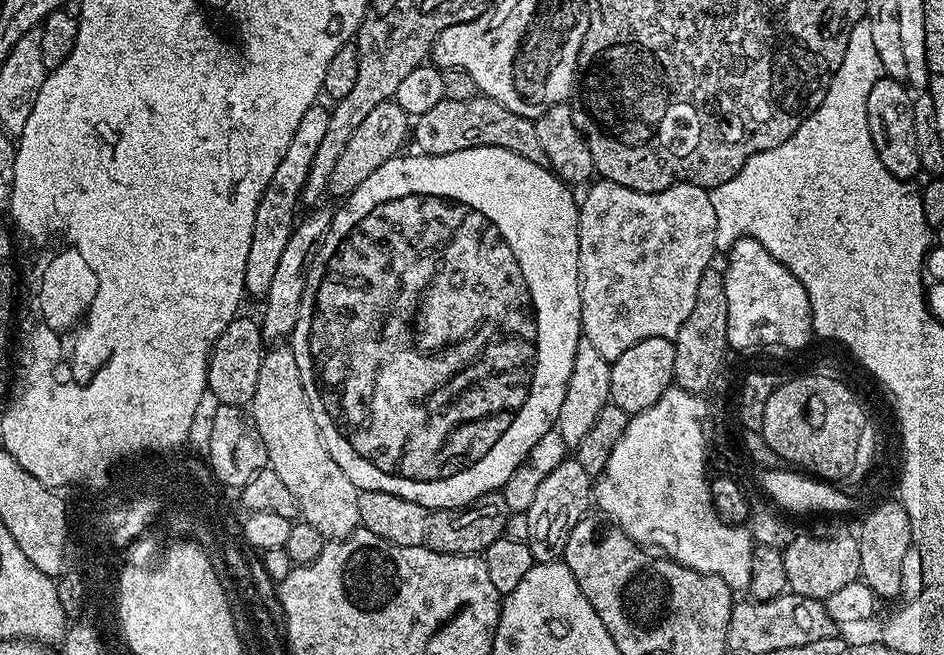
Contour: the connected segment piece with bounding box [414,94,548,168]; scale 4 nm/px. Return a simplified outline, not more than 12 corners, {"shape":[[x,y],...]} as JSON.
{"shape":[[478,94],[415,117],[426,156],[482,146],[548,168],[533,121]]}

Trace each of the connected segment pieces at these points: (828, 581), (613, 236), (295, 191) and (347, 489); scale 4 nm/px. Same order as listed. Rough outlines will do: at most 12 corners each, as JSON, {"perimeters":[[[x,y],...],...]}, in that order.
{"perimeters":[[[844,524],[797,531],[783,554],[789,589],[825,601],[860,579]],[[600,178],[578,204],[580,330],[675,341],[718,252],[709,189]],[[330,111],[302,114],[254,214],[244,291],[263,298]],[[291,347],[265,351],[250,415],[299,519],[328,542],[360,527]]]}

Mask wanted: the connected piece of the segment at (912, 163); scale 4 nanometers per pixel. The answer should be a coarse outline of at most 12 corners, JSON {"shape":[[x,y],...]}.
{"shape":[[881,75],[868,139],[894,178],[921,175],[913,97]]}

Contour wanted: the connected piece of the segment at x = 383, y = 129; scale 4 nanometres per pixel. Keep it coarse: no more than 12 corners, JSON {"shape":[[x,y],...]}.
{"shape":[[395,99],[374,106],[330,173],[347,197],[401,155],[410,117]]}

